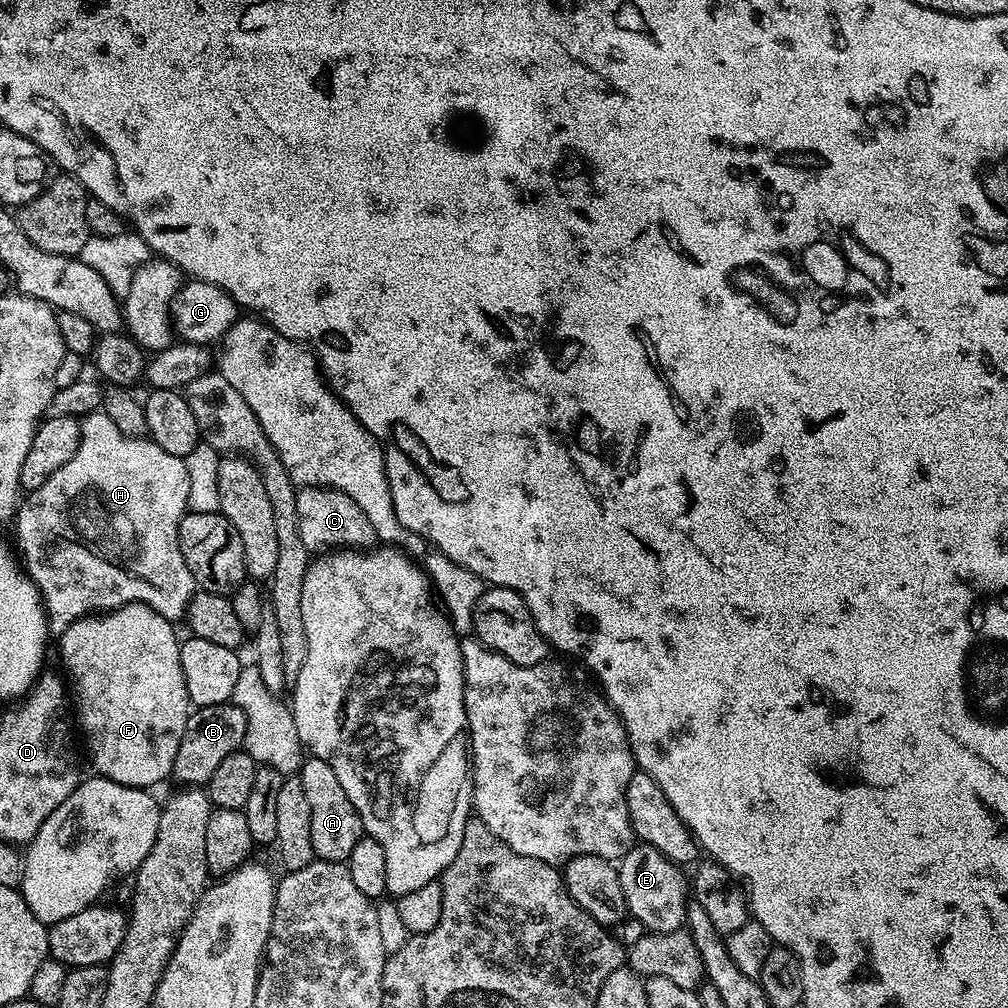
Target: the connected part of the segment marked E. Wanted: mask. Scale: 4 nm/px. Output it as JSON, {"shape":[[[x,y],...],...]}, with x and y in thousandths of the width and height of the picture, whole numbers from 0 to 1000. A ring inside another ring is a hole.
{"shape":[[[631,835],[614,854],[613,864],[626,912],[640,917],[638,920],[644,925],[673,925],[680,920],[685,900],[685,873],[675,866],[678,865],[676,858],[661,852],[647,837]]]}

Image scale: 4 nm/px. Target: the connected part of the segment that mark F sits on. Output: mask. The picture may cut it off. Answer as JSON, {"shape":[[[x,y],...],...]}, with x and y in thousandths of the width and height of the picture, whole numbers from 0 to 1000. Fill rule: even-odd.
{"shape":[[[123,599],[120,603],[100,606],[98,609],[86,609],[72,616],[64,627],[59,628],[60,635],[60,655],[63,658],[63,663],[67,666],[66,674],[69,676],[69,687],[73,691],[73,706],[79,709],[77,722],[83,725],[83,730],[87,733],[87,746],[91,749],[91,758],[96,767],[107,774],[117,776],[126,782],[141,782],[144,784],[154,783],[154,778],[165,775],[171,768],[171,757],[173,748],[177,748],[177,740],[181,736],[181,728],[185,724],[185,716],[188,709],[188,695],[185,685],[185,673],[181,673],[181,657],[179,656],[180,632],[175,632],[172,616],[167,615],[161,609],[154,607],[149,601],[144,599]]]}

